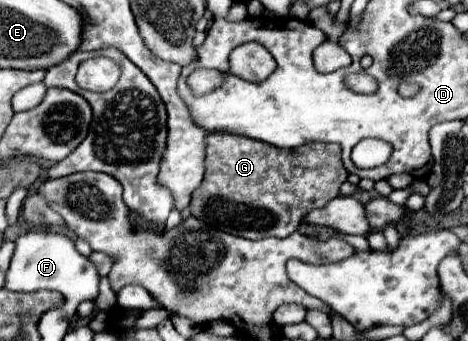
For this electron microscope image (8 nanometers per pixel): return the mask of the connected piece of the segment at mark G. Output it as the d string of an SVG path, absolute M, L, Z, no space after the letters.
M227 133L209 135L205 143L205 179L193 193L191 215L211 227L217 227L219 231L247 239L291 235L297 231L303 215L307 215L311 209L321 209L335 199L341 183L345 183L349 177L341 161L341 147L335 143L309 143L297 149L279 149Z

